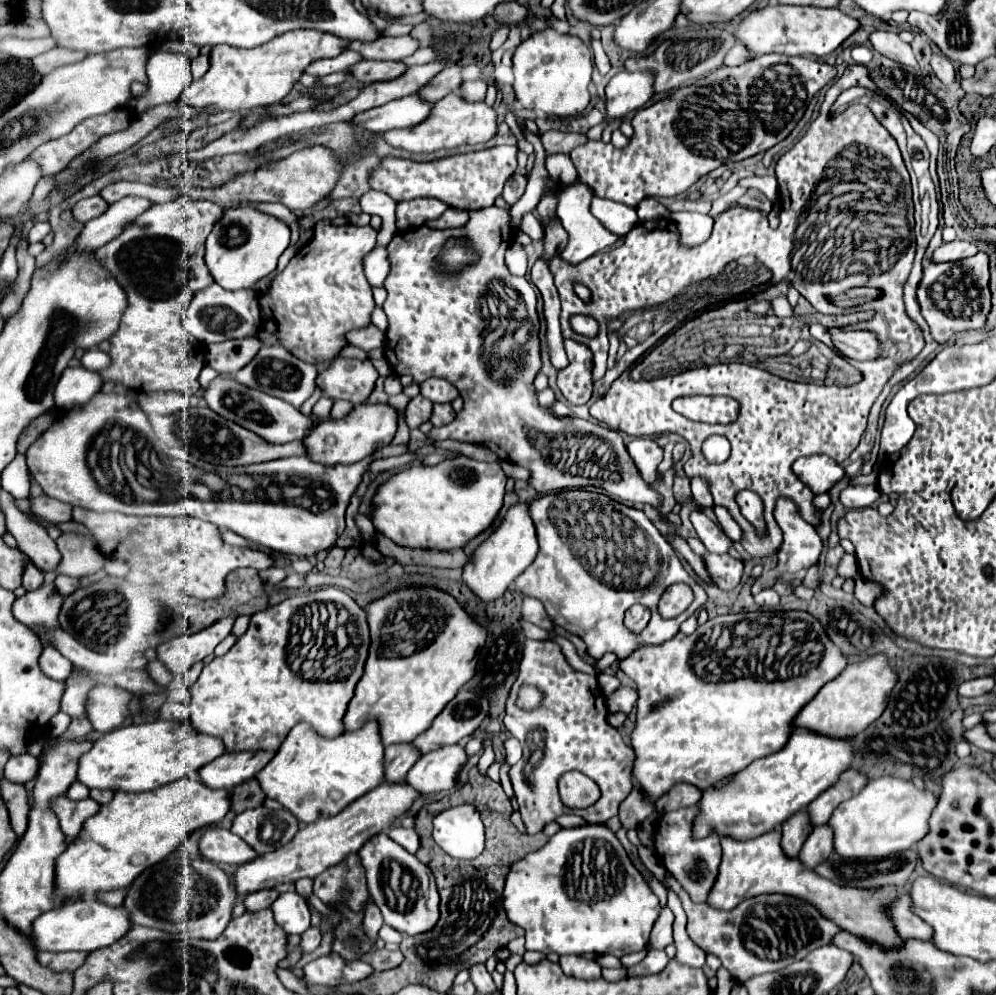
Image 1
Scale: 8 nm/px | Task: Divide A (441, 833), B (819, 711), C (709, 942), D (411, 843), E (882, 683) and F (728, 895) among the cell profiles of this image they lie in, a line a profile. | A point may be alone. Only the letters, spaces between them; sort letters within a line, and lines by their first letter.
A
B E
C
D
F

